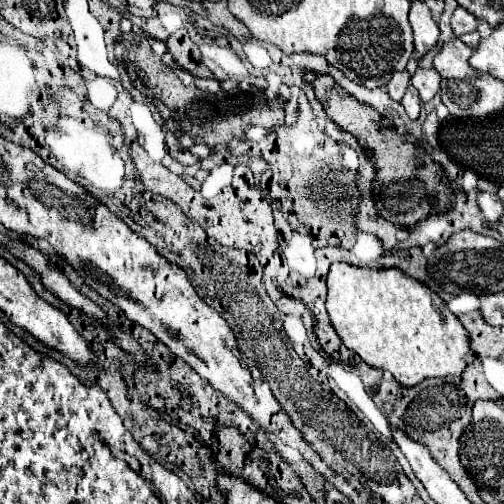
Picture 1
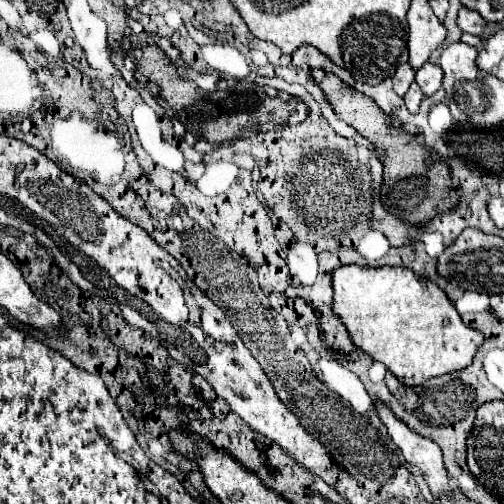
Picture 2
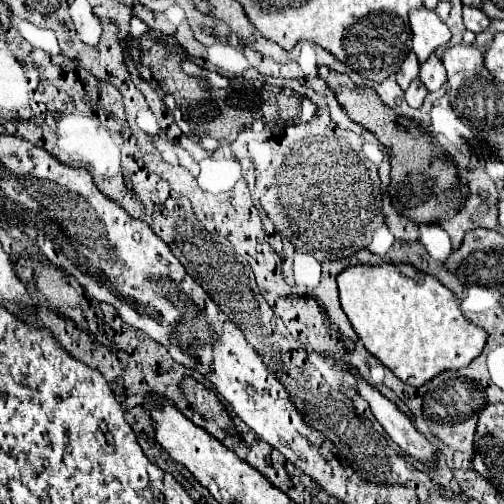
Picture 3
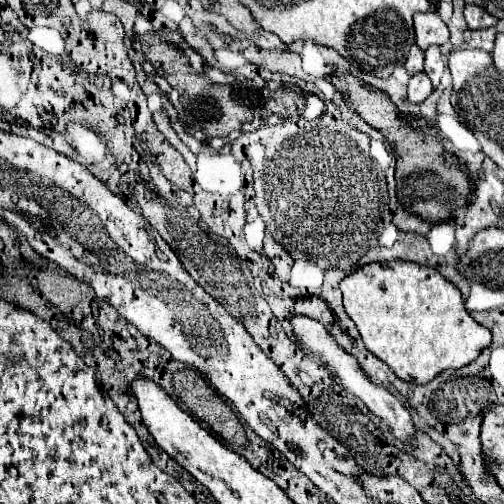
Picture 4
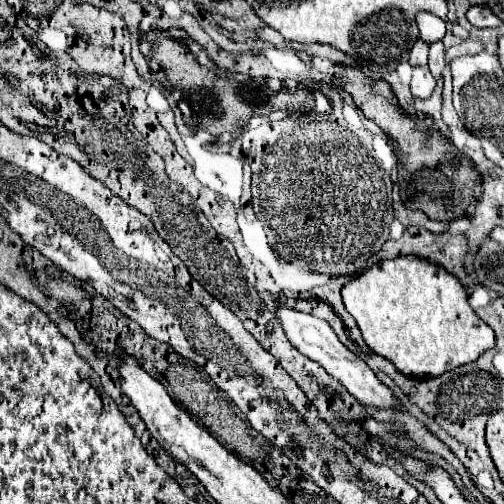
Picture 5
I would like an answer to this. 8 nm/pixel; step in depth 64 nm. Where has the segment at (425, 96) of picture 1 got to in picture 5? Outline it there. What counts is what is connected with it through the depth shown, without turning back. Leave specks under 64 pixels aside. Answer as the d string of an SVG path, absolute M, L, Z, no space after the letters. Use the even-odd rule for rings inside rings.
M436 42L430 46L430 56L428 56L428 68L432 72L432 76L438 80L442 76L442 70L446 66L446 60L444 60L444 44L442 42Z

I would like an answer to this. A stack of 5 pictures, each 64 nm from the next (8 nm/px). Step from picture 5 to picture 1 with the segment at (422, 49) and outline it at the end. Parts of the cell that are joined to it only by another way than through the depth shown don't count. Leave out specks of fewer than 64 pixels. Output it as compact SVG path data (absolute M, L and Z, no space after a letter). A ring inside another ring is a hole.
M402 70L402 72L394 72L392 80L388 82L388 96L390 96L392 100L400 102L408 86L410 86L410 74L408 74L406 70Z

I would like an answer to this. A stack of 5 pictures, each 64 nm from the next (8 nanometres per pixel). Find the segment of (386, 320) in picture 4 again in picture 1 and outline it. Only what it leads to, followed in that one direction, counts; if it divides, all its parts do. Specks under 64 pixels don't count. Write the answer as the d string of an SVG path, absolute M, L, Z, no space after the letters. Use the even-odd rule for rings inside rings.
M334 262L328 274L326 308L342 344L356 352L368 366L390 372L404 388L416 386L432 376L460 376L466 370L468 334L458 318L448 312L438 294L398 268L360 268L346 262Z

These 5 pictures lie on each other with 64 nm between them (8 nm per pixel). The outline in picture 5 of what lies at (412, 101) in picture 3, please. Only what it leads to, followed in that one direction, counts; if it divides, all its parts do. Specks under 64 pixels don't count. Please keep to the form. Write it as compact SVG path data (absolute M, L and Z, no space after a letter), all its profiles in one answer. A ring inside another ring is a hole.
M428 66L424 68L414 68L412 70L412 82L410 82L410 92L414 98L428 98L434 92L436 80L432 80L432 74L428 72Z

